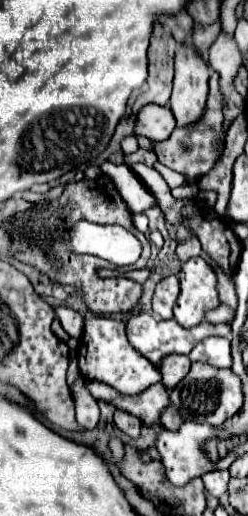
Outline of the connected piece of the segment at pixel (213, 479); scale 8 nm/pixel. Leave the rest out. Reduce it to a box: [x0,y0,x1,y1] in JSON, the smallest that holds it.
[201,470,229,498]

